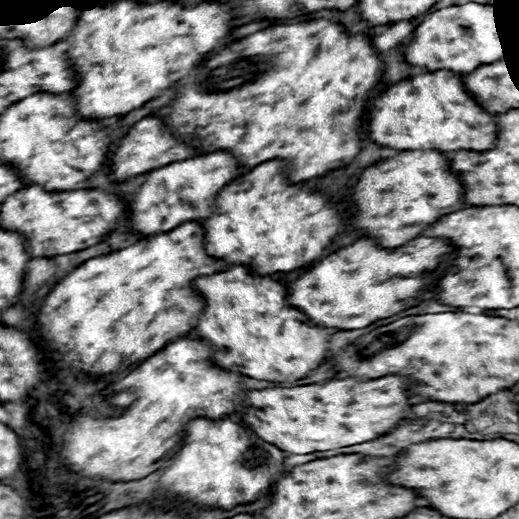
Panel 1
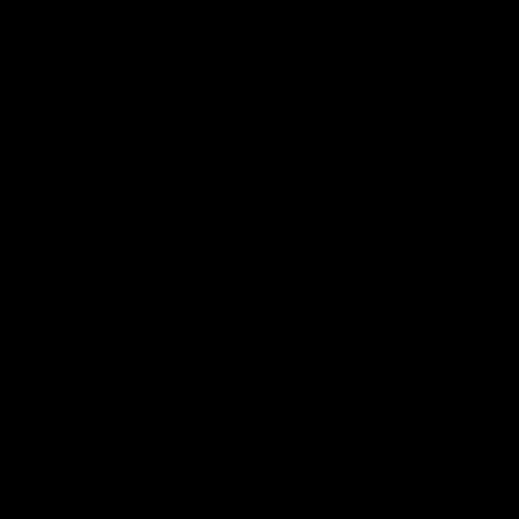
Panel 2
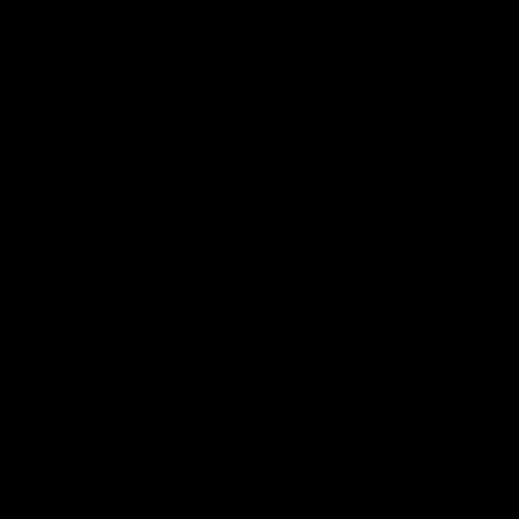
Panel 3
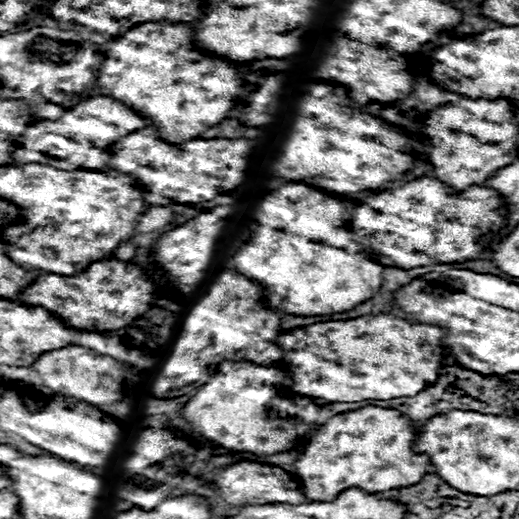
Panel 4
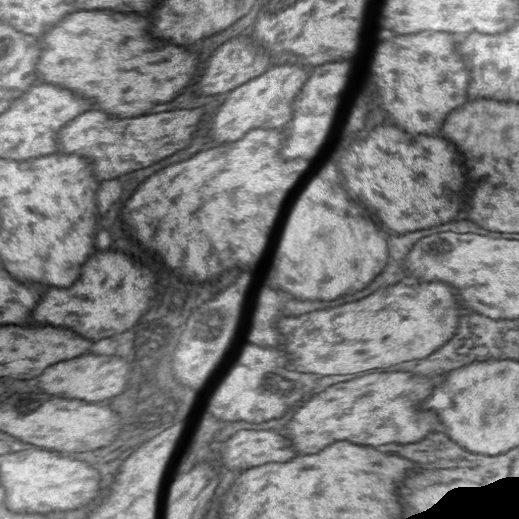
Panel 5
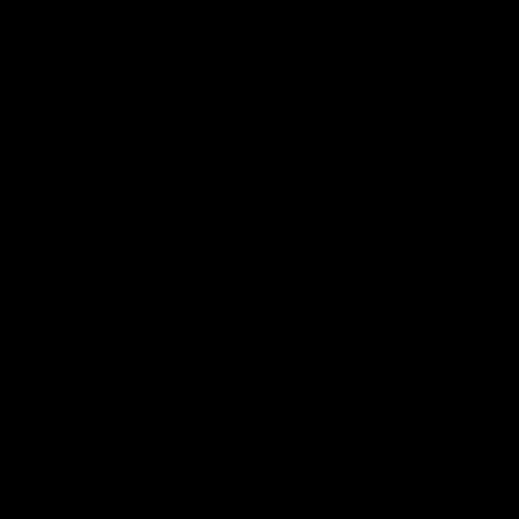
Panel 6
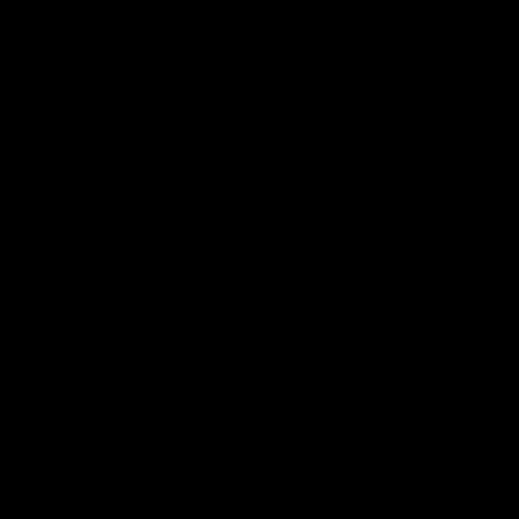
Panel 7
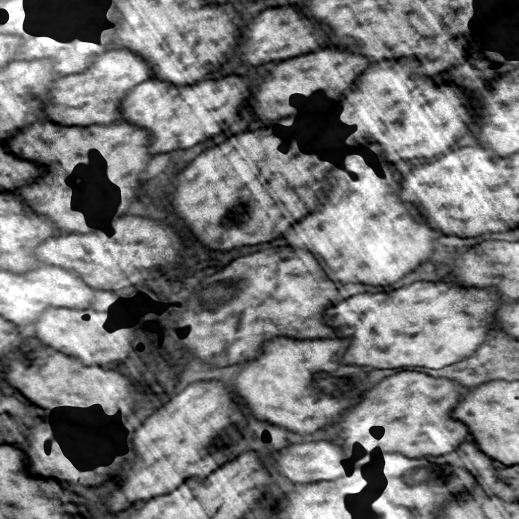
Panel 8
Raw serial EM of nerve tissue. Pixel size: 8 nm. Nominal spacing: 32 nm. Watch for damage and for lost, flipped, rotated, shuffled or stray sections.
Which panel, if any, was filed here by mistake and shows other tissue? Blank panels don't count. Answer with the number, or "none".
none

